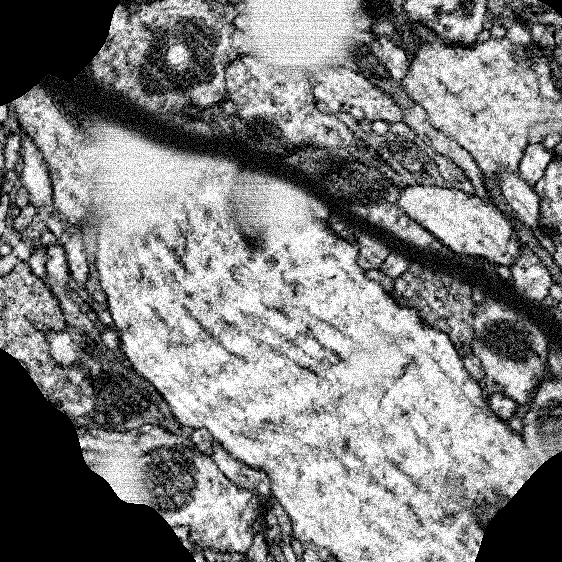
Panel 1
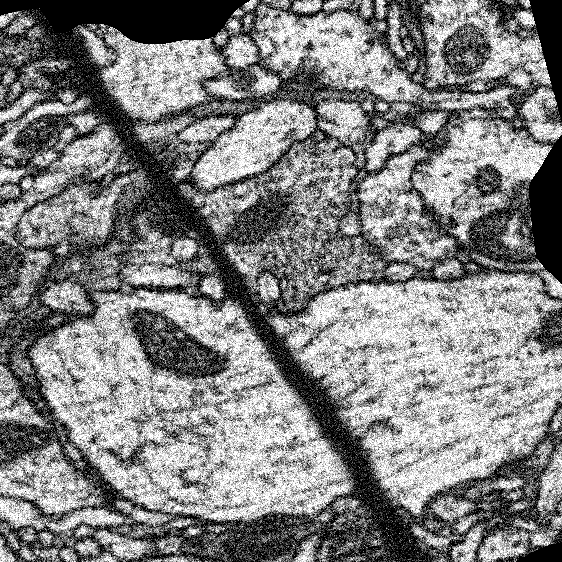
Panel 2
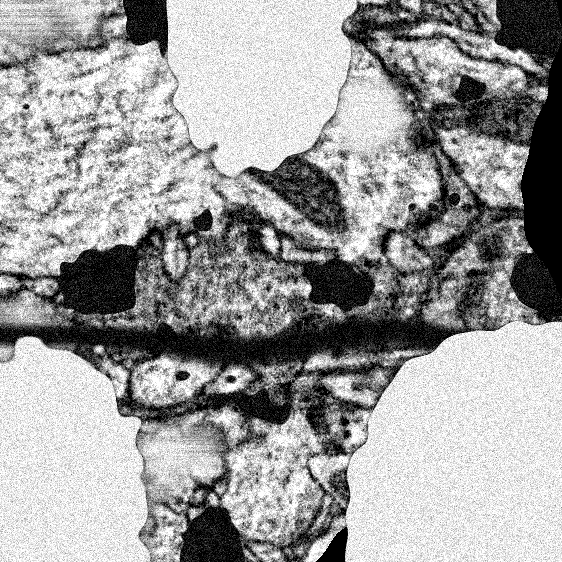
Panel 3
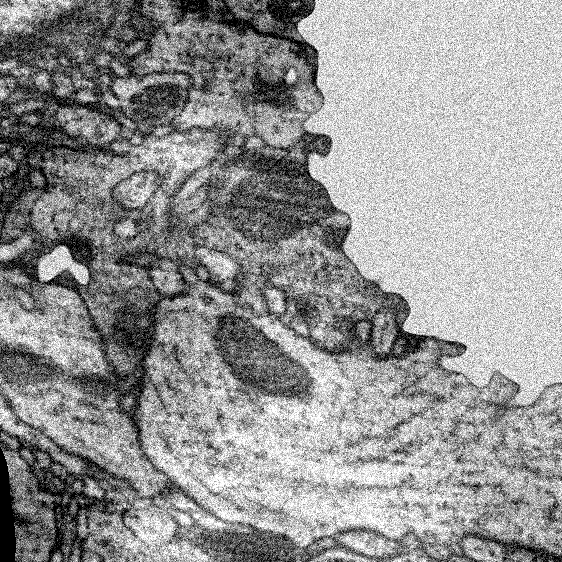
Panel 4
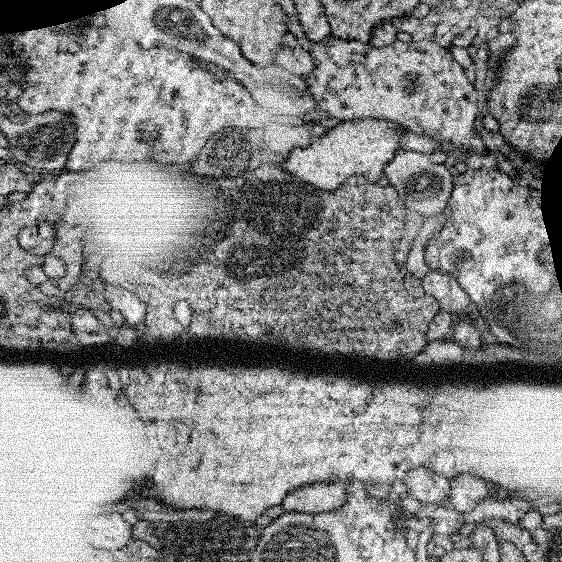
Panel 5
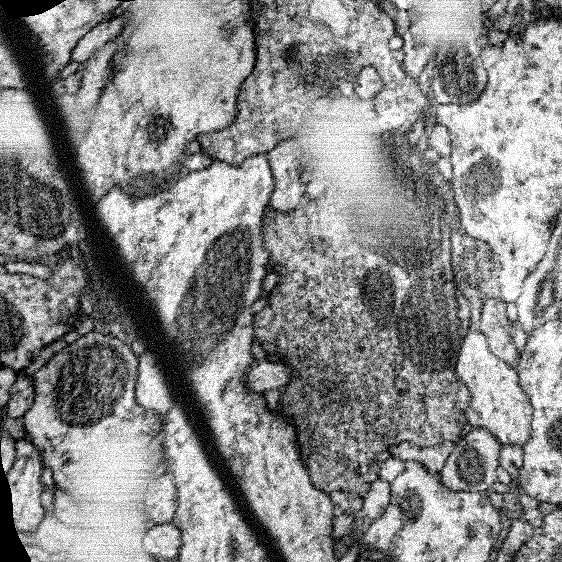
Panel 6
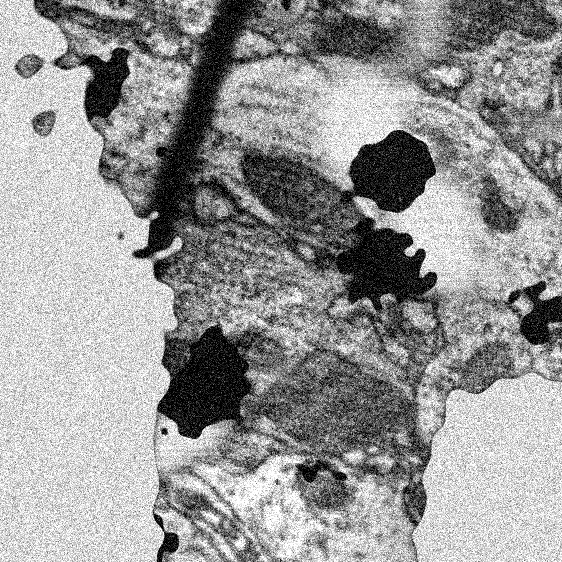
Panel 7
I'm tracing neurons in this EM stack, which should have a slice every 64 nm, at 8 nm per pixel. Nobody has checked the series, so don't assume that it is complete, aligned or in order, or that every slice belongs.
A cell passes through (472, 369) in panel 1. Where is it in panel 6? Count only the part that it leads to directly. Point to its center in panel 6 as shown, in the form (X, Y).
(349, 502)

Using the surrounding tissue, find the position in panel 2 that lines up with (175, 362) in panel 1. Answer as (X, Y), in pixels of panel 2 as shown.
(264, 485)

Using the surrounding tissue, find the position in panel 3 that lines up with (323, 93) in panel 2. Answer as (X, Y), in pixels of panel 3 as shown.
(124, 408)

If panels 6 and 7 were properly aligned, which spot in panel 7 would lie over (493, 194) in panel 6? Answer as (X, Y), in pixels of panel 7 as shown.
(302, 487)

